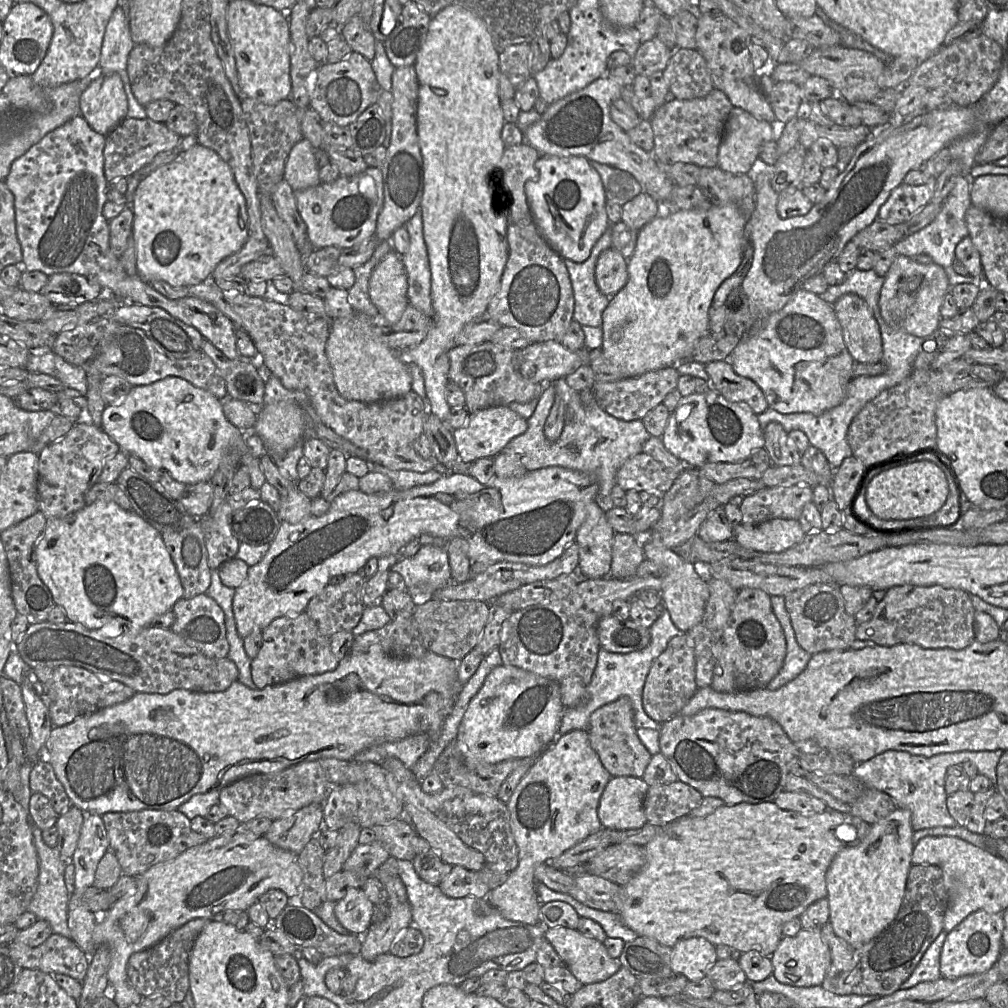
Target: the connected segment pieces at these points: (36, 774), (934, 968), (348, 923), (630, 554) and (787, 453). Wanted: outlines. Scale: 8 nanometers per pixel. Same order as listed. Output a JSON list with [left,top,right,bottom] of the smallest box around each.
[[29,756,72,815],[900,930,947,989],[334,888,374,934],[610,533,645,579],[764,422,801,466]]

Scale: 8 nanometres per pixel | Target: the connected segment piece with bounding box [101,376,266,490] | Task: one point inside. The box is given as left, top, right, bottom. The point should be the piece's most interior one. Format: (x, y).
(173, 425)

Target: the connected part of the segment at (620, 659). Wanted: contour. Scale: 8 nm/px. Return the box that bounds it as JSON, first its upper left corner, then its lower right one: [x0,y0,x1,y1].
[558,607,683,736]

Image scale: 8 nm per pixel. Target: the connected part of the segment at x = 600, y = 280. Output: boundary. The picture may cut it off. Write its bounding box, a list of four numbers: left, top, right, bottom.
[596,247,628,296]

